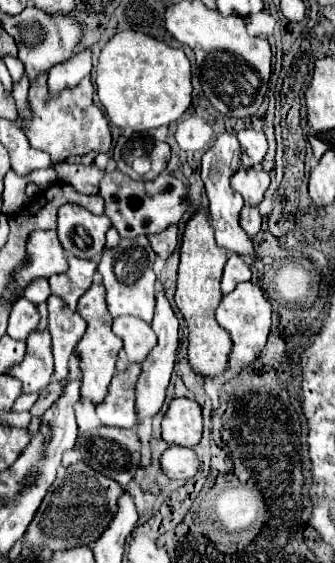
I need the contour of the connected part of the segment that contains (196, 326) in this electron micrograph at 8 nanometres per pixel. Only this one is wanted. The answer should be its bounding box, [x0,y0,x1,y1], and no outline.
[175,208,231,376]

